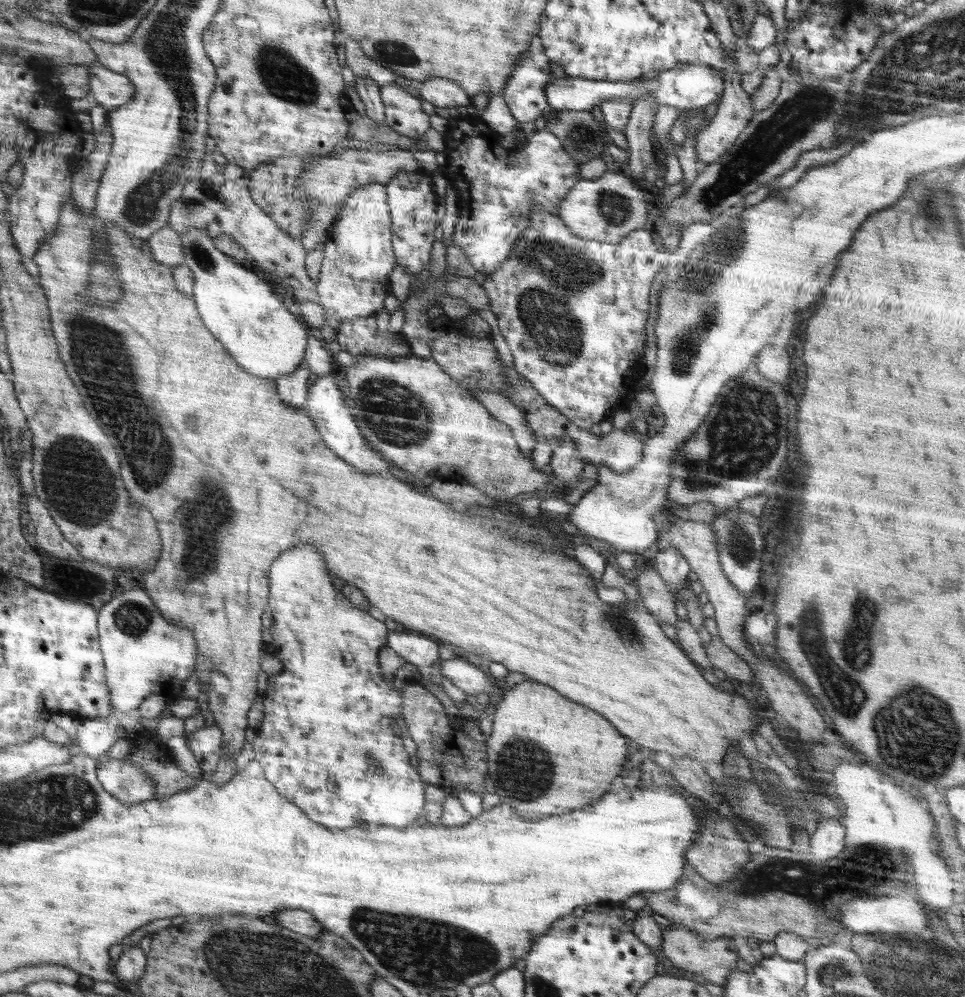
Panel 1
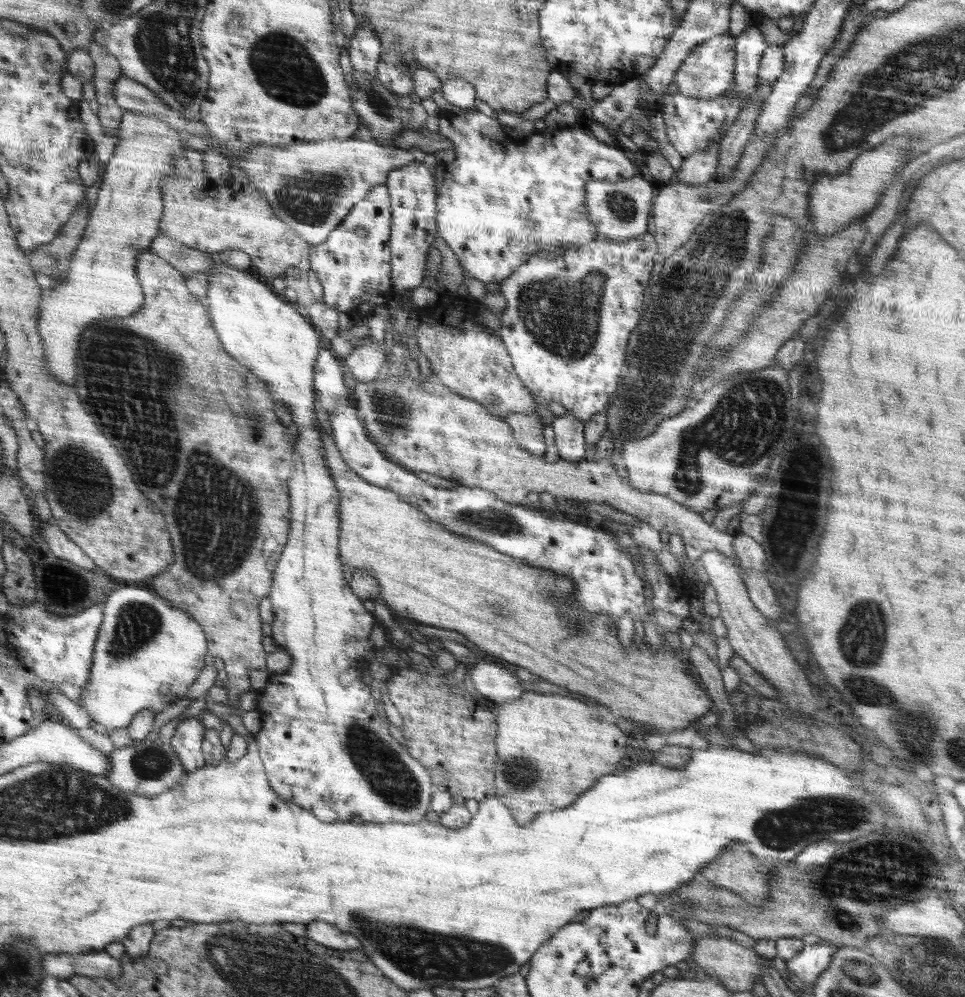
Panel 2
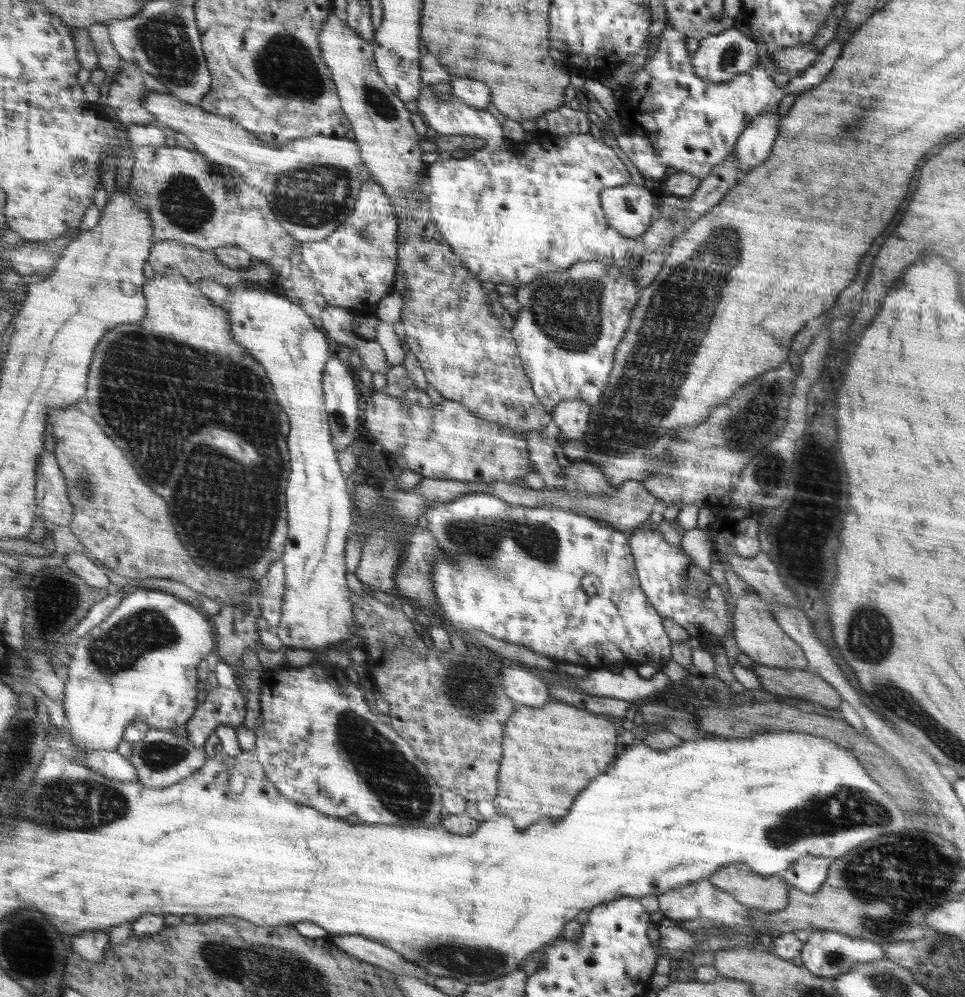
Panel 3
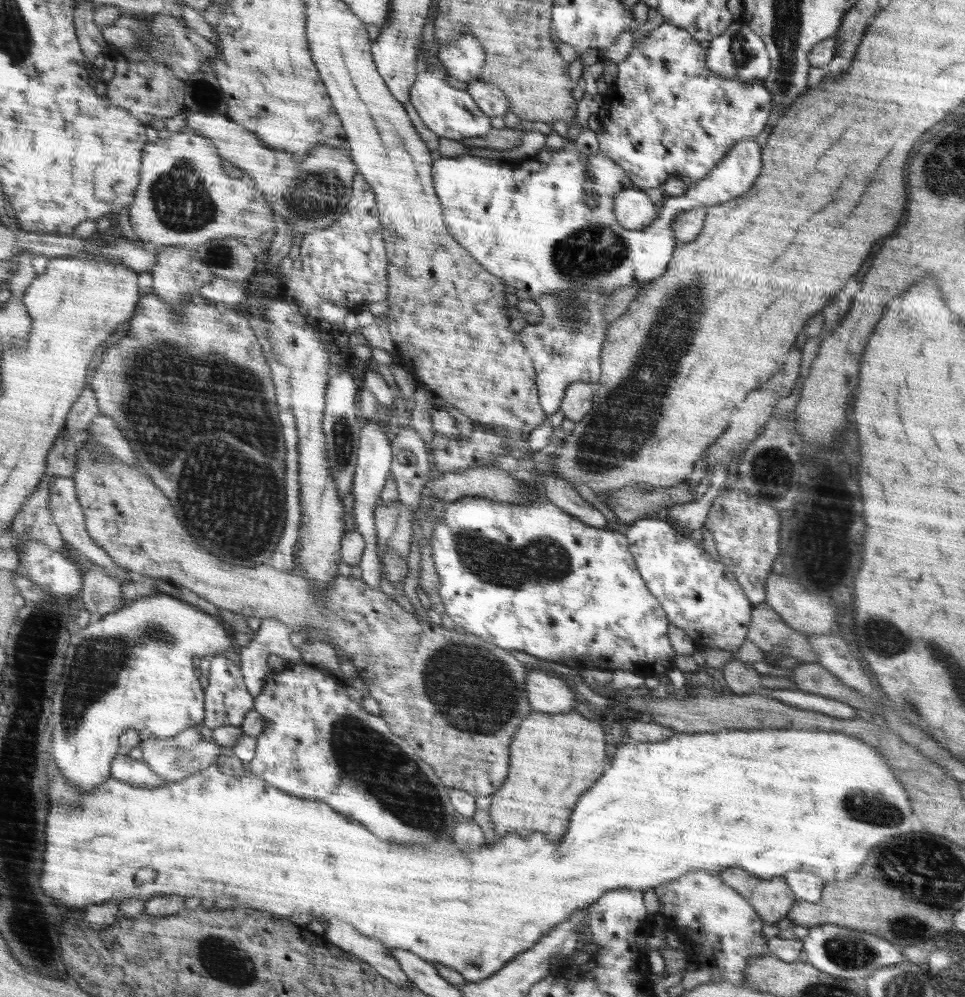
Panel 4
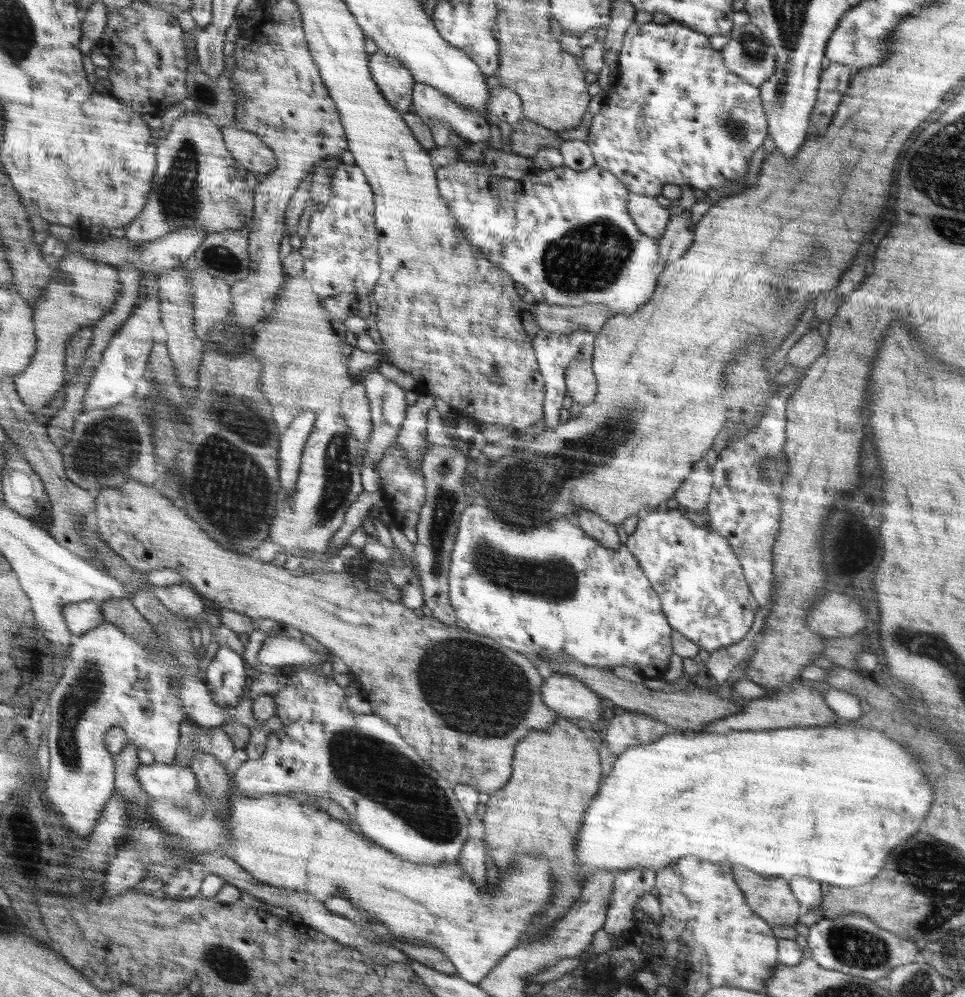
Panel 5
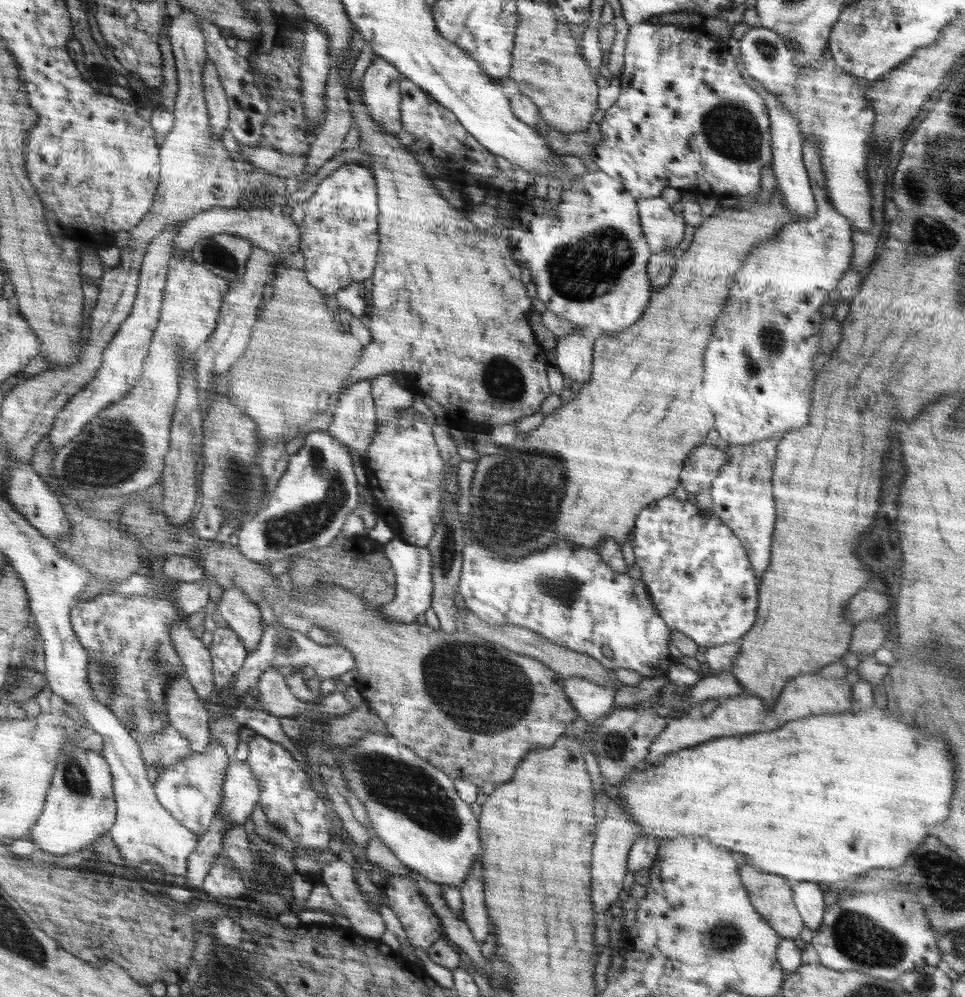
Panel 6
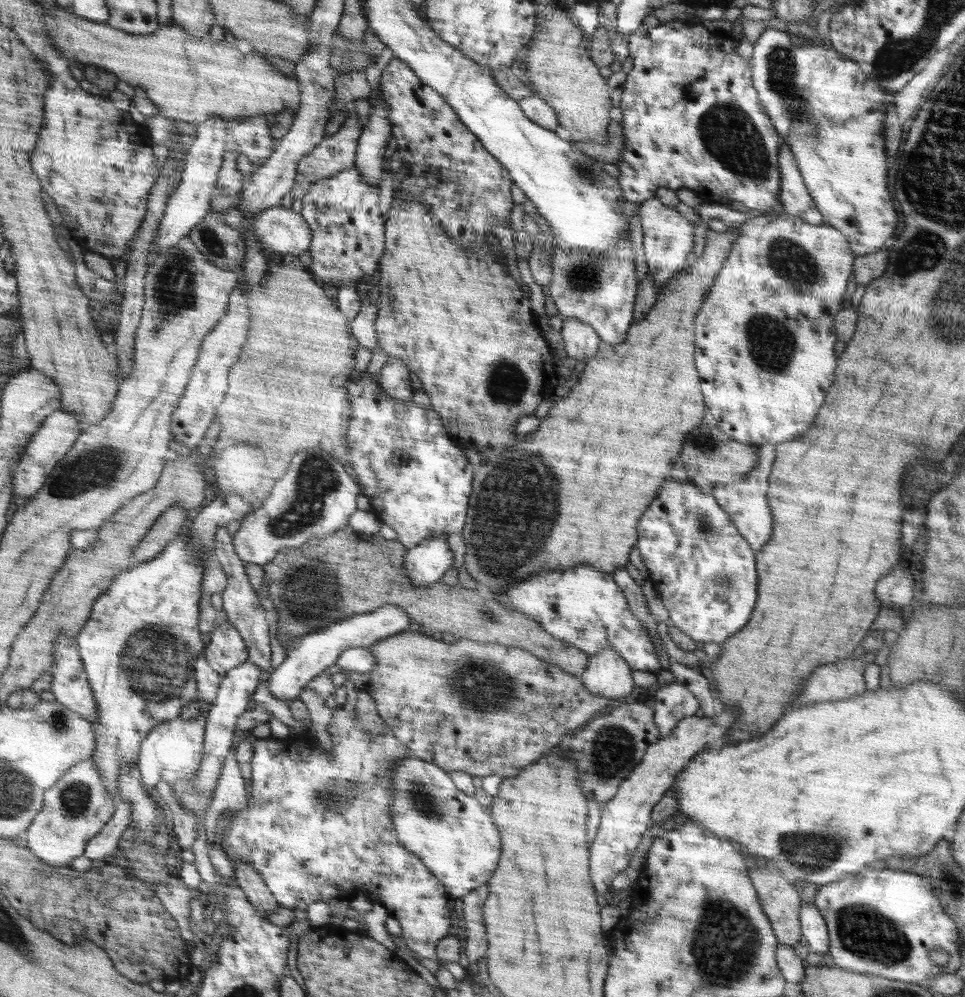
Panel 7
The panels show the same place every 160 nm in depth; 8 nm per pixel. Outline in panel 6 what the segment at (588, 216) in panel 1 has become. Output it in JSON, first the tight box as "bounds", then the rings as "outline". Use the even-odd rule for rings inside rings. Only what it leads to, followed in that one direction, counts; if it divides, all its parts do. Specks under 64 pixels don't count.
{"bounds":[639,197,684,253],"outline":[[[662,197],[639,200],[640,222],[654,253],[672,251],[684,236],[684,220],[676,216]]]}

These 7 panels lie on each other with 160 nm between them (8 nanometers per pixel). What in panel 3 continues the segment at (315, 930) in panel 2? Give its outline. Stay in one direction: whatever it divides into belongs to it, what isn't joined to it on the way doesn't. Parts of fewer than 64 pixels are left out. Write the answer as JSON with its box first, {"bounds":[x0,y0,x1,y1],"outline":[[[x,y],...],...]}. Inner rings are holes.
{"bounds":[328,934,430,981],"outline":[[[328,934],[328,937],[340,948],[340,951],[355,955],[355,958],[362,959],[364,962],[383,967],[384,970],[395,974],[401,973],[407,977],[418,978],[418,980],[425,981],[430,978],[426,971],[422,971],[420,967],[402,959],[402,956],[398,955],[393,949],[379,942],[349,934]]]}

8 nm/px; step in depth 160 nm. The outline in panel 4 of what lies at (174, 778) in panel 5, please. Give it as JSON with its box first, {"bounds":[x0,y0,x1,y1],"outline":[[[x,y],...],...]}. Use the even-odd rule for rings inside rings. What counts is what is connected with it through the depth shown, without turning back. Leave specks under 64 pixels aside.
{"bounds":[111,753,168,787],"outline":[[[117,753],[111,762],[111,778],[137,787],[157,787],[168,783],[158,776],[144,761]]]}

